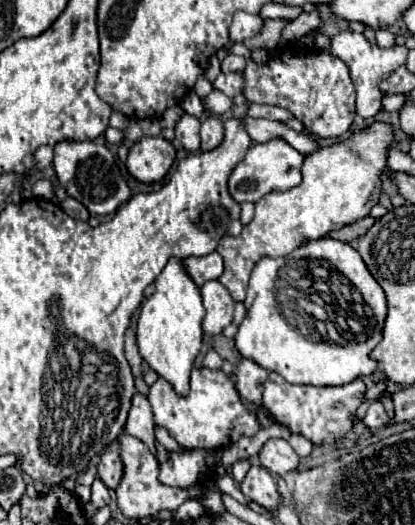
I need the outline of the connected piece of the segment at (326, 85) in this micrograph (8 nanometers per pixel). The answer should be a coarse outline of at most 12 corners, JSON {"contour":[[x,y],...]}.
{"contour":[[282,49],[214,89],[286,107],[316,137],[354,121],[348,67]]}

